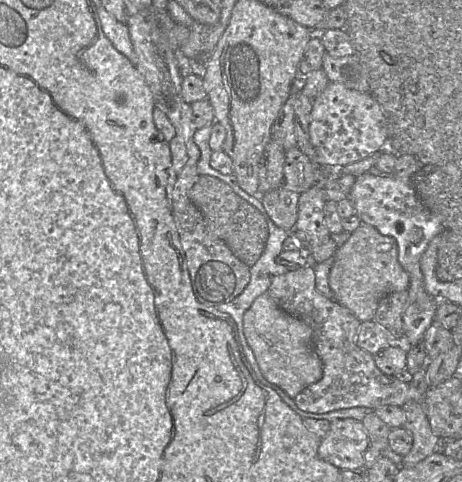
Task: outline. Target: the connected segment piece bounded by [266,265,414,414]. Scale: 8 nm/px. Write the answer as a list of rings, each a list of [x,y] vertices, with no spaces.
[[[307,265],[274,276],[266,293],[280,309],[311,327],[312,346],[322,361],[322,378],[293,399],[299,409],[319,414],[355,407],[373,410],[384,405],[403,407],[413,400],[414,388],[411,383],[385,375],[376,366],[374,356],[357,345],[357,331],[361,322],[335,300],[319,293],[312,267]]]

